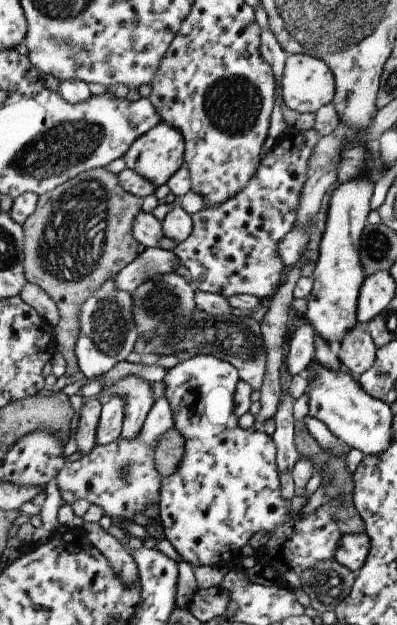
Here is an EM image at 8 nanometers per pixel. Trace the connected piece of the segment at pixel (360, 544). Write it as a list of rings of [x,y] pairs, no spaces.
[[[366,532],[343,534],[333,559],[356,574],[361,565],[364,565],[370,546]]]

